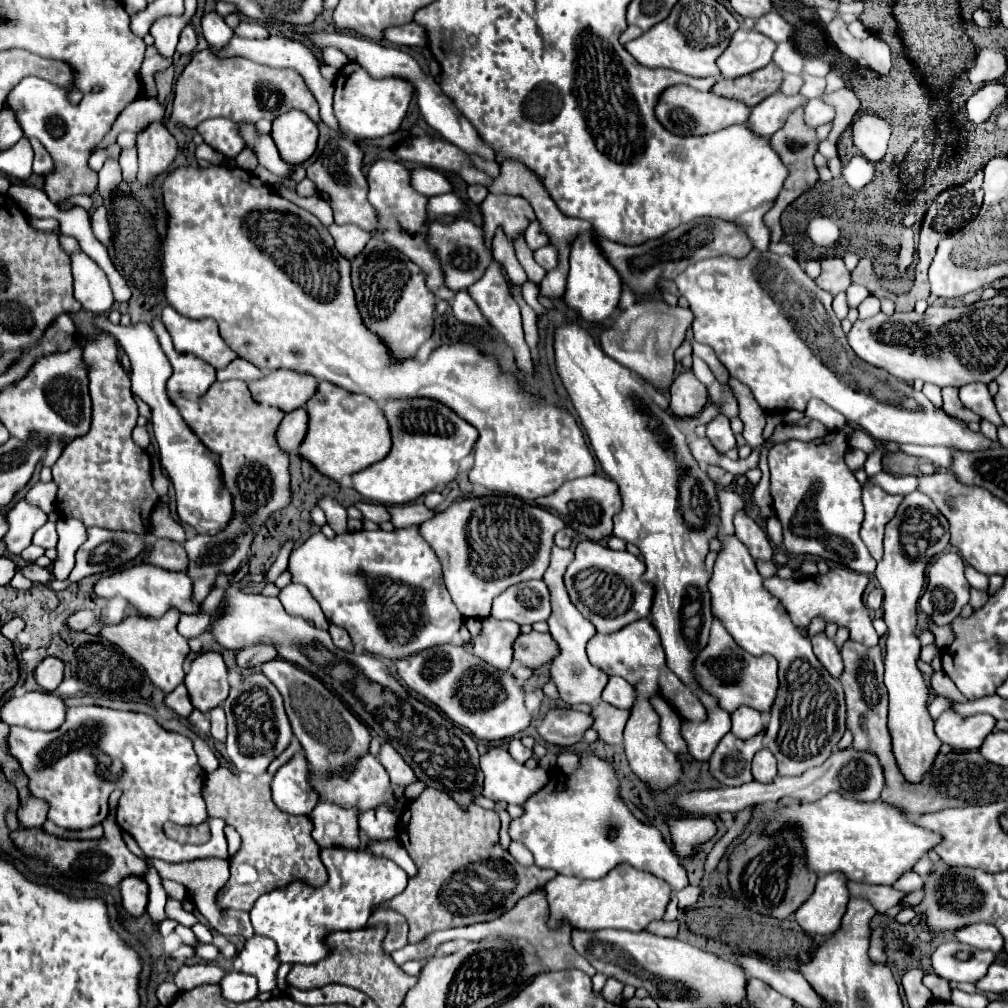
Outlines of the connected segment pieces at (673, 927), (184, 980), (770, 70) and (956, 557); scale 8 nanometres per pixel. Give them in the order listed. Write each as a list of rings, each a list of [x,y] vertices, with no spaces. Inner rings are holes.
[[[658,920],[658,922],[652,922],[652,924],[646,928],[646,932],[656,934],[656,936],[674,938],[676,932],[678,932],[678,922],[662,922],[662,920]]]
[[[199,963],[183,965],[178,974],[174,976],[174,983],[178,984],[180,991],[192,990],[200,984],[218,984],[224,978],[224,970],[215,964]]]
[[[770,62],[766,68],[756,70],[752,74],[732,80],[730,78],[718,80],[712,92],[716,92],[718,96],[732,96],[736,100],[744,100],[744,104],[748,106],[756,106],[764,98],[772,96],[780,88],[782,80],[784,80],[782,70],[774,62]]]
[[[942,552],[940,556],[936,556],[932,560],[932,564],[928,566],[928,586],[920,598],[920,608],[924,614],[928,614],[928,618],[938,624],[950,624],[952,620],[956,620],[962,612],[962,608],[968,604],[970,600],[970,584],[964,578],[964,560],[960,554],[956,552]]]

